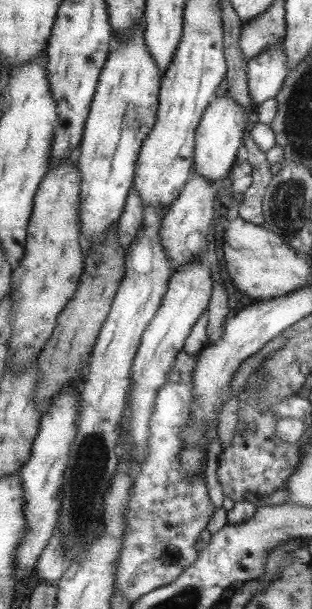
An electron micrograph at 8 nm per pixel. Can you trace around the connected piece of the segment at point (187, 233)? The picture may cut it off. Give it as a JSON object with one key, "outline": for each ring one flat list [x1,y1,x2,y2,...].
{"outline":[[191,171,187,183,181,187,179,195,168,206,161,228,159,228,159,243,169,259,171,265,171,274,177,267,191,263,193,259,204,259,205,254,205,236,209,231,209,221,213,218,213,200,217,191,213,184,215,180,205,179,199,173]]}

